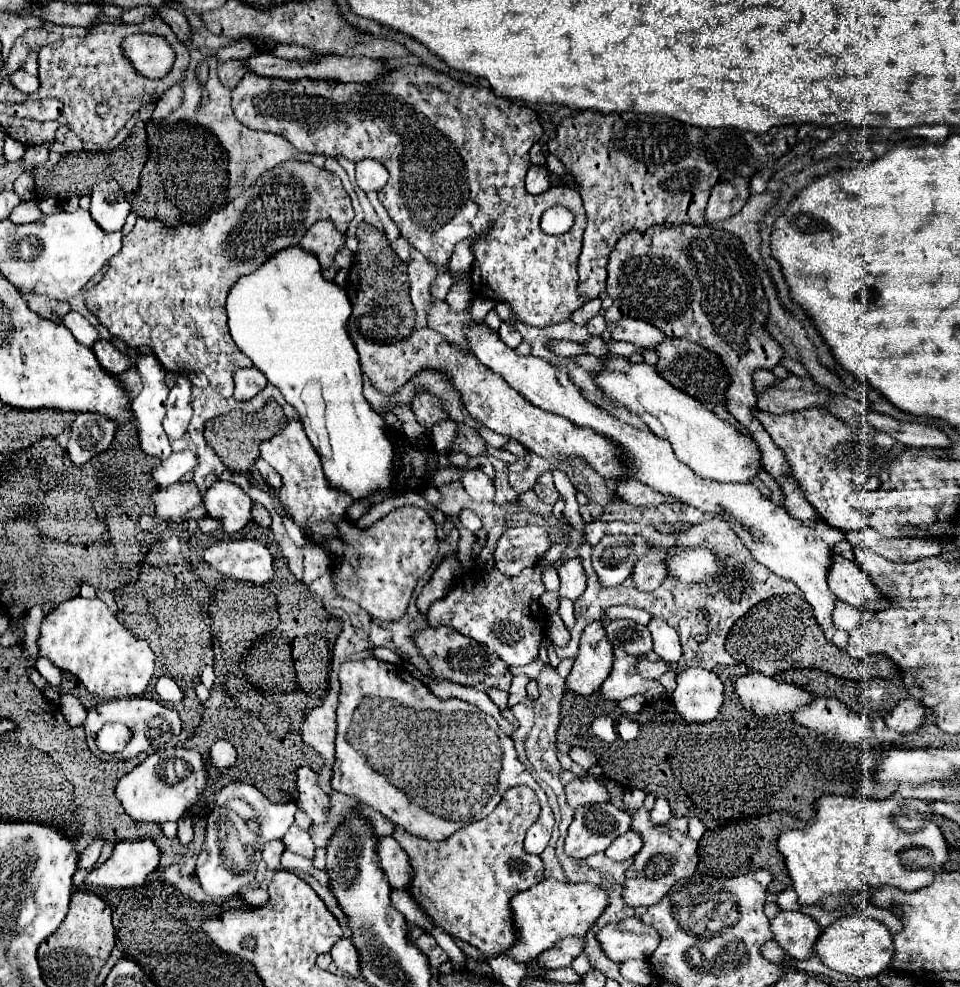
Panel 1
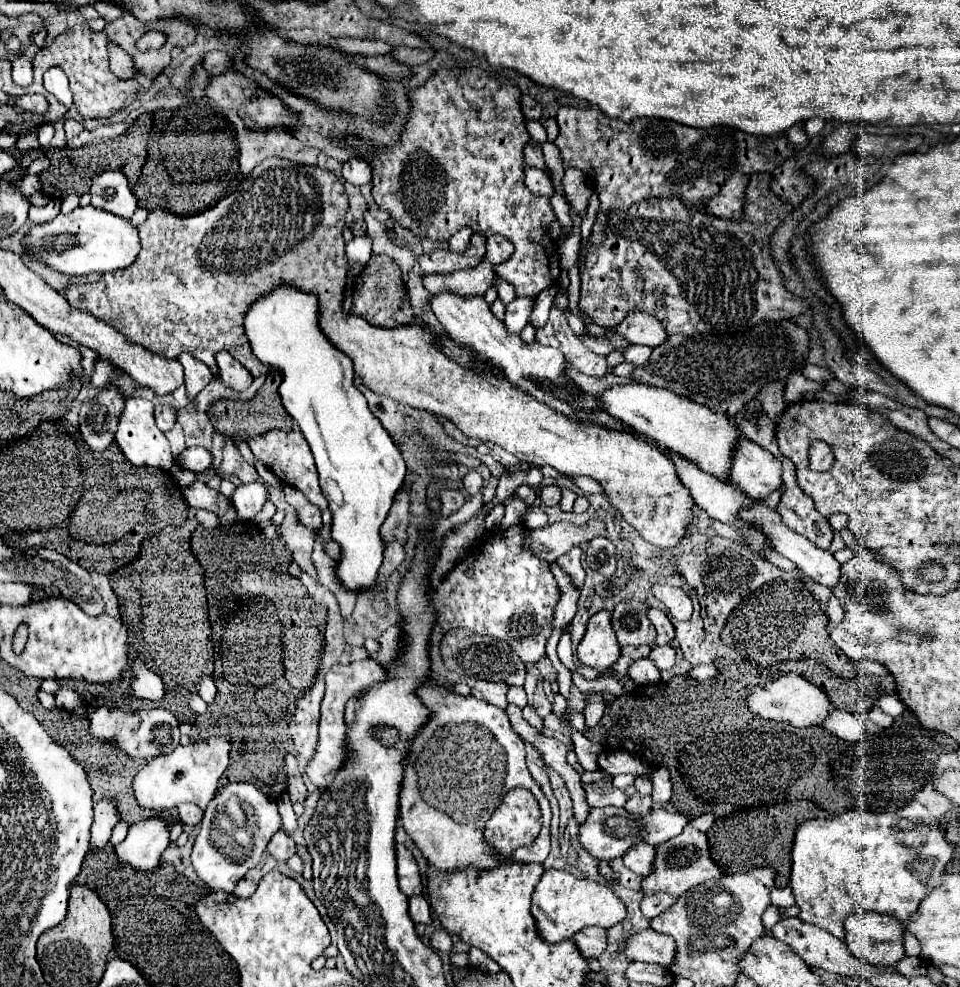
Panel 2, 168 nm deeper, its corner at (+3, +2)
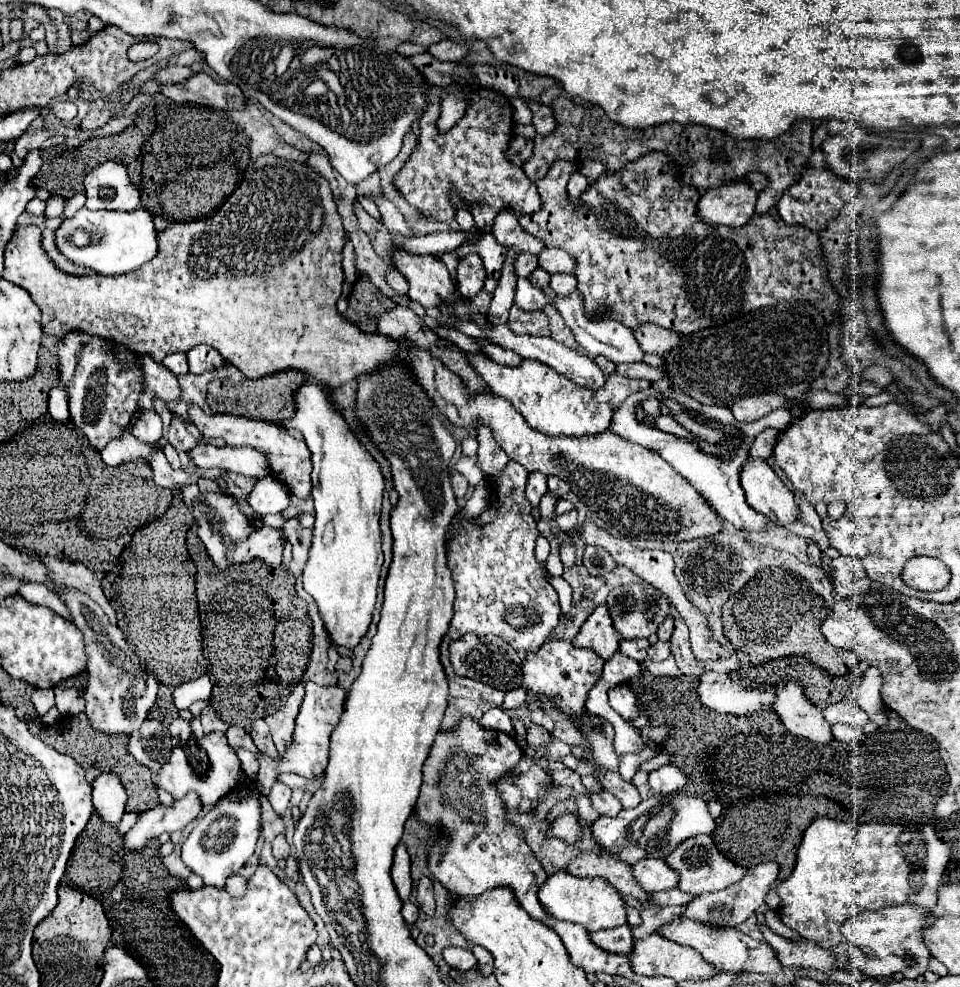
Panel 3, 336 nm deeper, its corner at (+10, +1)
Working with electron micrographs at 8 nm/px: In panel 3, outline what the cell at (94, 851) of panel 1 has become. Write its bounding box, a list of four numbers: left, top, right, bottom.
[94,772,126,826]

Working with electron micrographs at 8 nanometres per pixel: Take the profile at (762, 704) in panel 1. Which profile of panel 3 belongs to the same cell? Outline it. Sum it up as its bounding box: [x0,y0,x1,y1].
[774,684,833,744]

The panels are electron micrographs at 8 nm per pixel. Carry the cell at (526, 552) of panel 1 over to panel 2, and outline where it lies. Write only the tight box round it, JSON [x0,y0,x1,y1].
[527,519,607,563]

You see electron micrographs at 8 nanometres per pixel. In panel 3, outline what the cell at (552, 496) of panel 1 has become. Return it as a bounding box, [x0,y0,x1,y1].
[540,494,556,520]

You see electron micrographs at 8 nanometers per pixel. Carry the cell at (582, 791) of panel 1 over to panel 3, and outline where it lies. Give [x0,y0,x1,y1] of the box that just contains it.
[590,790,622,816]

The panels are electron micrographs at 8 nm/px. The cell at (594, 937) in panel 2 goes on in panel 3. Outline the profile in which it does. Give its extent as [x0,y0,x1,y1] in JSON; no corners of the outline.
[590,924,634,954]

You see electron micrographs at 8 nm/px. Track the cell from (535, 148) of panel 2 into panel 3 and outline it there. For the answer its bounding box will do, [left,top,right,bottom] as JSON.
[506,136,532,164]

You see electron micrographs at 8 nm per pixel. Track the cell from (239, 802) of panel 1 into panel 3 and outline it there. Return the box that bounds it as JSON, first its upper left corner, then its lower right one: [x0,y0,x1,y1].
[182,788,260,888]

